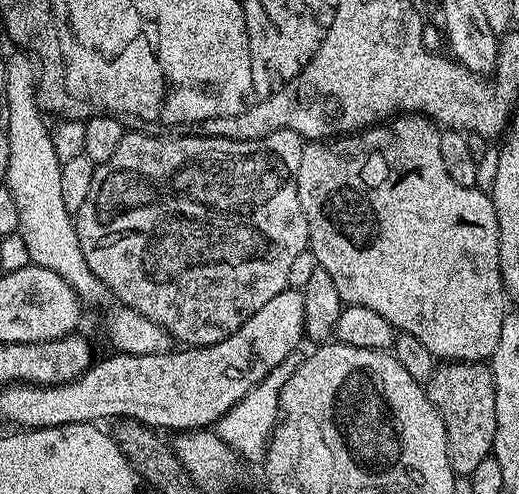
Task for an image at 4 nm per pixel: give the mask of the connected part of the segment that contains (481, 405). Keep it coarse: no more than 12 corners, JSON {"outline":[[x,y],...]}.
{"outline":[[441,363],[426,391],[446,426],[450,466],[493,455],[492,369]]}

